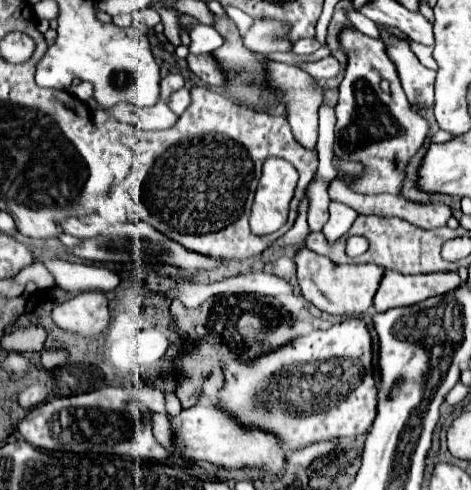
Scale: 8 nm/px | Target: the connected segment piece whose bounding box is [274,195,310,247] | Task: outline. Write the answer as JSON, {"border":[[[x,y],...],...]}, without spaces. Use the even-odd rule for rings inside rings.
{"border":[[[304,195],[304,199],[300,201],[300,207],[298,207],[298,219],[294,221],[292,229],[288,233],[284,233],[274,245],[276,247],[288,247],[288,245],[300,245],[308,239],[310,235],[310,227],[306,223],[306,211],[308,211],[308,195]]]}

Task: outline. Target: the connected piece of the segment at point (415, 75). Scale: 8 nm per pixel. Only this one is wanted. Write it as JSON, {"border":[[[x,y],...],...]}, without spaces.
{"border":[[[380,29],[380,37],[386,47],[386,53],[390,55],[390,61],[398,71],[408,101],[418,107],[430,107],[434,103],[436,71],[426,69],[418,61],[418,57],[412,53],[410,43],[406,39],[396,37],[388,29]]]}

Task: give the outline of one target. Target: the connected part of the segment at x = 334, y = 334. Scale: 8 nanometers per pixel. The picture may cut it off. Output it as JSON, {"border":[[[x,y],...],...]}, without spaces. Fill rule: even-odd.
{"border":[[[350,317],[342,323],[332,325],[326,331],[312,331],[304,337],[294,339],[286,347],[262,355],[256,361],[224,363],[224,389],[218,399],[234,411],[246,425],[266,427],[276,433],[284,447],[304,447],[314,441],[330,441],[340,437],[364,435],[374,423],[378,407],[378,389],[374,383],[374,359],[372,359],[372,335],[364,319]]]}

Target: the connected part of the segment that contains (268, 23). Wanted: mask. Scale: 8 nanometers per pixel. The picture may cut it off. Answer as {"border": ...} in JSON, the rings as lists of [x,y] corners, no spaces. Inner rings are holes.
{"border":[[[256,19],[252,29],[243,38],[244,45],[256,52],[290,52],[292,43],[284,39],[288,27],[272,19]]]}

